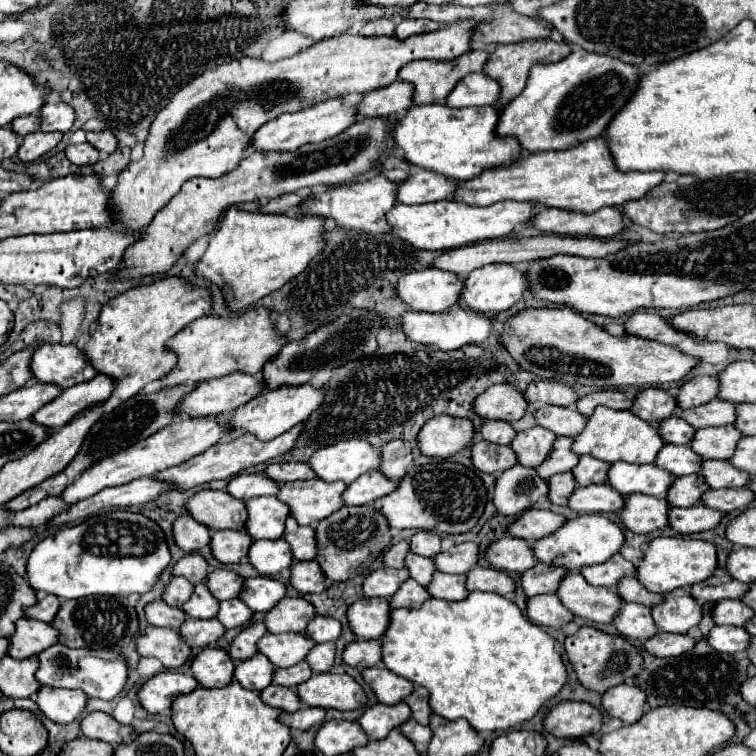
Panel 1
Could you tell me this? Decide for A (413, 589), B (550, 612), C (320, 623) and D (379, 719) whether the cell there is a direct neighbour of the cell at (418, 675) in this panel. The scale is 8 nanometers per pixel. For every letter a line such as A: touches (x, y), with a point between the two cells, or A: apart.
A: touches (409, 606)
B: touches (534, 622)
C: apart
D: apart

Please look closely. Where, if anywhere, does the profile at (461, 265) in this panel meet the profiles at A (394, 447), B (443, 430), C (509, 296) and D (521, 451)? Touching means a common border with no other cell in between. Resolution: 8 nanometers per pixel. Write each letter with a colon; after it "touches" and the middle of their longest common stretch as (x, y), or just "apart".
A: apart
B: apart
C: touches (492, 263)
D: apart

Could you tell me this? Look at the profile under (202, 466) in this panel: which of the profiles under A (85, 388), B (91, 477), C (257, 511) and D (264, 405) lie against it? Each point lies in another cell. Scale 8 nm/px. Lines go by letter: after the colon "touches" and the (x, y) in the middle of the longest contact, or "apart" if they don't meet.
A: apart
B: touches (188, 459)
C: apart
D: touches (271, 438)

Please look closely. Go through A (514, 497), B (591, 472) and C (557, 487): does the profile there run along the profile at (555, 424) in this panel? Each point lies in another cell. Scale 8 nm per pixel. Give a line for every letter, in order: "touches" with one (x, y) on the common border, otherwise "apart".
A: apart
B: apart
C: apart

